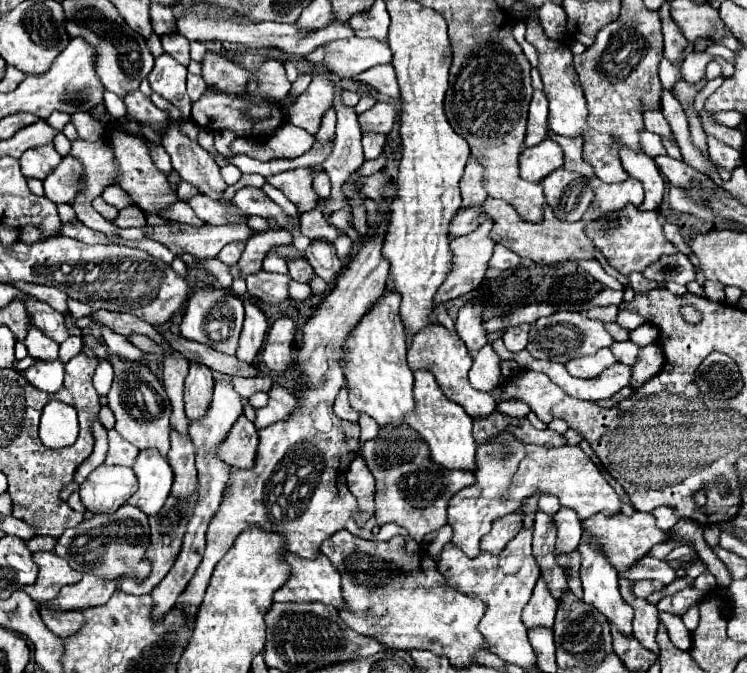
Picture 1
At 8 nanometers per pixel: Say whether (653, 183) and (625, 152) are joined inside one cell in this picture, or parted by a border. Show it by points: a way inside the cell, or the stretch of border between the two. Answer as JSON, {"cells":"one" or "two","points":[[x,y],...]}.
{"cells":"one","points":[[641,169]]}

